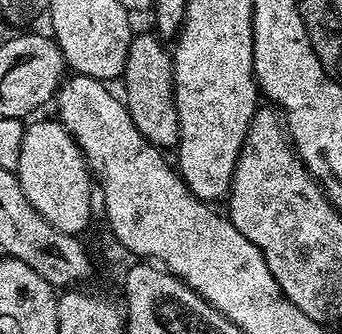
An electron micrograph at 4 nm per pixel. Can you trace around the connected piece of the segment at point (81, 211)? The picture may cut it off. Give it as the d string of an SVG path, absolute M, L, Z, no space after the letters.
M54 118L43 119L40 123L28 122L23 136L21 147L21 161L17 168L17 178L21 189L28 201L57 229L61 229L66 235L78 236L91 223L91 191L93 195L93 176L79 150L75 139L64 129L62 123Z

